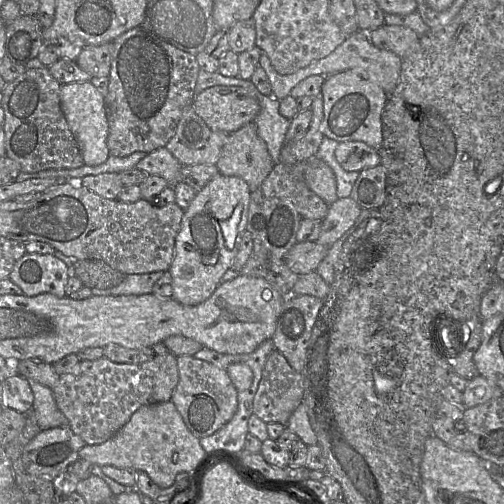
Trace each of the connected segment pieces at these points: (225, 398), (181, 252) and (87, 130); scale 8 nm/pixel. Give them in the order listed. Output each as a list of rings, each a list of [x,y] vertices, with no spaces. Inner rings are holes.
[[[178,356],[179,381],[173,392],[173,402],[187,428],[198,438],[214,434],[235,415],[238,409],[238,391],[226,369],[197,359],[194,356]]]
[[[218,174],[210,180],[184,210],[180,230],[175,239],[175,253],[169,269],[176,265],[173,298],[187,306],[207,300],[230,269],[244,232],[250,202],[249,185],[236,176]]]
[[[90,82],[64,84],[60,89],[61,108],[66,121],[81,150],[84,163],[97,166],[110,156],[107,147],[108,121],[104,97]]]

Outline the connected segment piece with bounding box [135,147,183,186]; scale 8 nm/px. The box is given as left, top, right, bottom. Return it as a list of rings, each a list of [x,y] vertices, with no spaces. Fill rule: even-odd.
[[[166,147],[147,153],[135,166],[136,169],[145,172],[147,175],[164,178],[170,186],[181,182],[180,172],[182,167],[183,165]]]

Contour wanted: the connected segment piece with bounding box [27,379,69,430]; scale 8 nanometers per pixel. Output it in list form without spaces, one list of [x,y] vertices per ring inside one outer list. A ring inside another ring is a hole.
[[[32,379],[27,380],[34,396],[32,411],[39,428],[46,430],[69,426],[67,418],[56,405],[51,389]]]

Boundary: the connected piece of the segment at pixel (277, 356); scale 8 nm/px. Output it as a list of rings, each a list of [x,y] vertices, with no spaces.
[[[277,350],[268,356],[258,389],[253,399],[253,414],[265,423],[286,424],[293,411],[303,400],[303,375],[289,365],[287,359]]]

